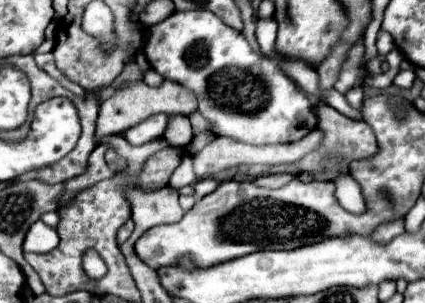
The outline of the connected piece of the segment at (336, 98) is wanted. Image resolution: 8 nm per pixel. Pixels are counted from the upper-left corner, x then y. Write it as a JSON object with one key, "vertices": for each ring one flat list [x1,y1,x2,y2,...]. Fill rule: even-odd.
{"vertices":[[334,89,326,95,326,103,330,103,338,113,344,113,346,117,352,117,352,119,362,119,362,111,360,109,354,109,354,107,350,107,348,105,348,101,346,101,346,97,342,95,342,93,336,93]]}

